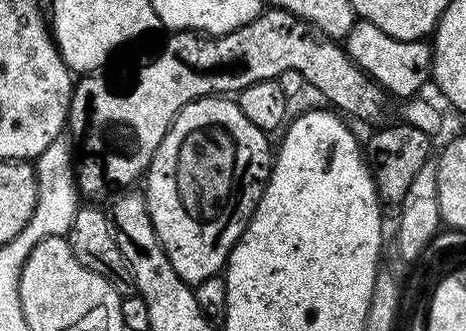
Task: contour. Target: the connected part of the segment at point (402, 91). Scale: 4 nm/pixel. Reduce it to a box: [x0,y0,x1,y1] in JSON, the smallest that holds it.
[343,20,433,99]

